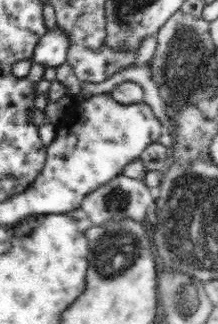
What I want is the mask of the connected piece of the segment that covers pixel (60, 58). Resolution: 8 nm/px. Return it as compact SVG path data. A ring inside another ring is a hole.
M57 24L39 39L33 60L46 67L59 67L67 64L67 53L69 53L69 34L61 30Z

